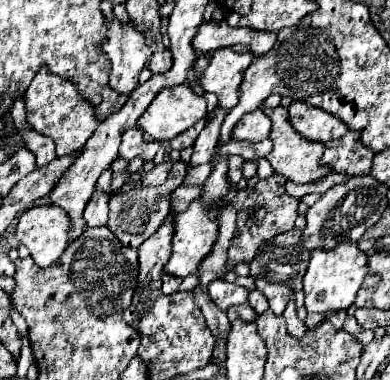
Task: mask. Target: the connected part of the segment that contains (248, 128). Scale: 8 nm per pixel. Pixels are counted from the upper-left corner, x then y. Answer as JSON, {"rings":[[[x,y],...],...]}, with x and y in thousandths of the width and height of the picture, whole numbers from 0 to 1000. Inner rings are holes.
{"rings":[[[654,287],[654,292],[633,297],[613,318],[613,329],[603,329],[597,361],[603,366],[618,366],[618,371],[659,376],[659,371],[685,366],[690,361],[690,345],[695,345],[695,318],[685,313],[685,303],[669,287]]]}

